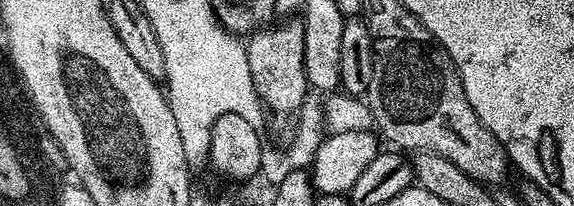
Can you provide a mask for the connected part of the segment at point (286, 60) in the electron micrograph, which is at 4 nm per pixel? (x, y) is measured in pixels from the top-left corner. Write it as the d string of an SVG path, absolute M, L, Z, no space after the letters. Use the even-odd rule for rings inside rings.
M273 24L267 28L261 28L247 39L246 49L248 63L250 64L250 76L254 80L254 88L258 92L260 101L269 115L276 118L288 118L297 113L300 107L305 105L304 96L310 92L306 80L306 68L304 67L304 28L303 25L284 26L288 24Z

